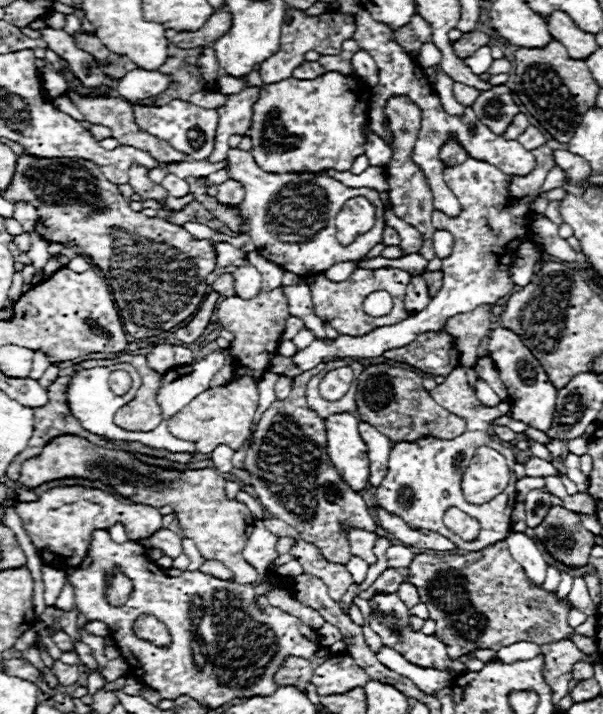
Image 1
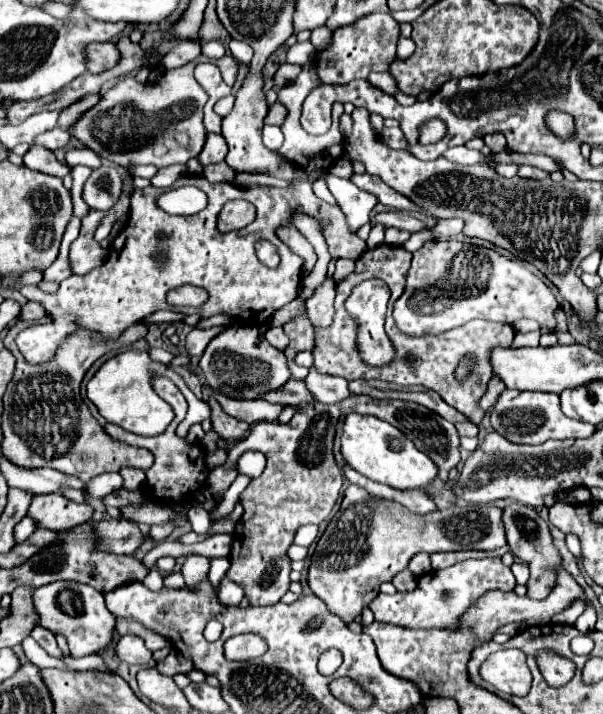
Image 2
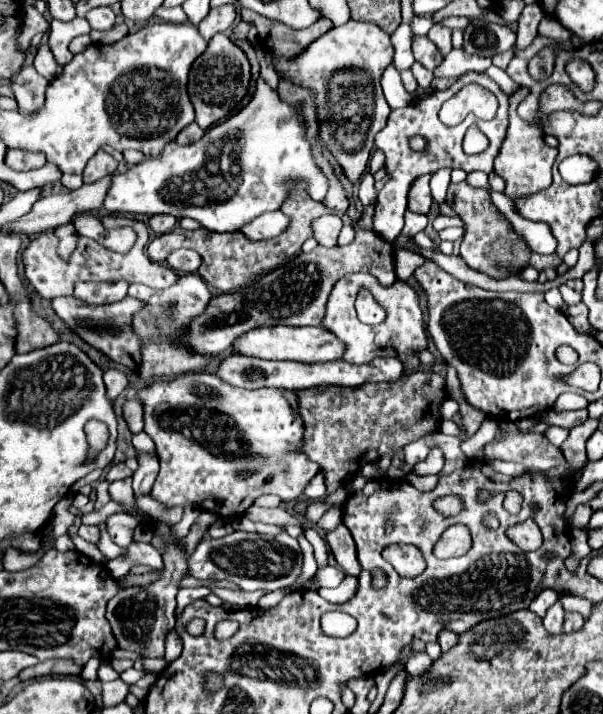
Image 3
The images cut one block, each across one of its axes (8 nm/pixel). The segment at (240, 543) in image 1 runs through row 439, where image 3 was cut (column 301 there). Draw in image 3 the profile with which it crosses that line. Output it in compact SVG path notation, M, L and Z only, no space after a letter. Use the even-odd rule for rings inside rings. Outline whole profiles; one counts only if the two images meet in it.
M348 20L346 26L332 28L320 36L294 60L276 60L268 52L266 58L272 62L276 72L284 72L292 82L316 90L320 138L336 156L346 176L356 182L366 170L374 136L386 126L390 116L390 106L380 86L386 66L394 60L390 36L374 24Z

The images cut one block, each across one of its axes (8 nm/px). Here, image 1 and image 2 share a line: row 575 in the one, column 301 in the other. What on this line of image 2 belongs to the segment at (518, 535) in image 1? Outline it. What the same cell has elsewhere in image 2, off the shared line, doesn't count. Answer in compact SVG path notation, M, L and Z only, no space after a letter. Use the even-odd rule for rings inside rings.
M300 526L294 534L294 544L310 546L318 534L318 526Z

